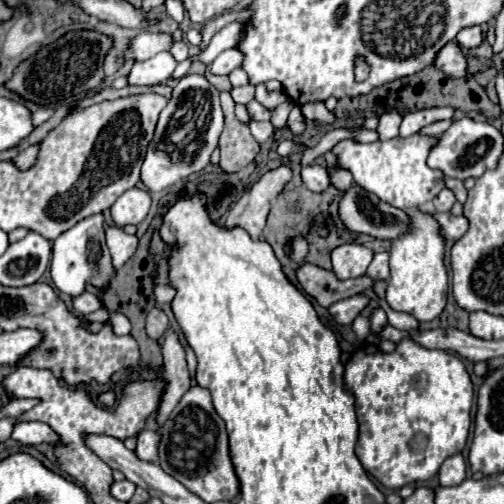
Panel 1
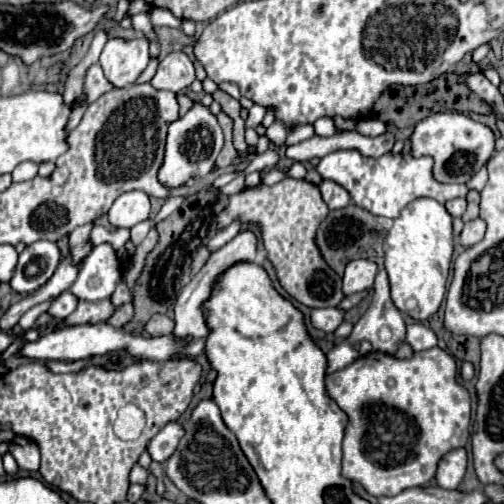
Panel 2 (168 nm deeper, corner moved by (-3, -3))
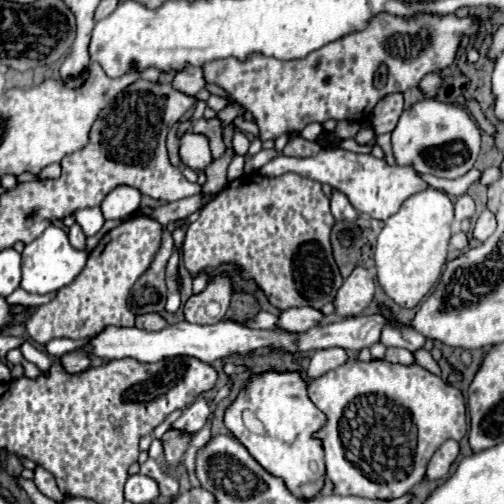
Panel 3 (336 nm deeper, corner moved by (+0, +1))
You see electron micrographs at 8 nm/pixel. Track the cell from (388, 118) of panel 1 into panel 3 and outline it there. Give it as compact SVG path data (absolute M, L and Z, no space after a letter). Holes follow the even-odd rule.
M272 148L272 150L260 150L258 154L254 154L254 156L244 156L244 172L248 174L248 172L258 172L266 162L270 162L274 156L276 156L278 152Z

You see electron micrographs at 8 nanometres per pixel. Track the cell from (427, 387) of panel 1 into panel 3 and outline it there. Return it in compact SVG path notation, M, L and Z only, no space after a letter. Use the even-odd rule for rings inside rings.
M348 360L336 370L326 372L308 386L308 396L326 416L324 428L316 438L324 444L326 476L338 496L362 496L370 500L394 500L408 494L426 474L426 464L446 440L462 440L466 434L466 404L458 388L430 374L422 366L390 364L386 360Z

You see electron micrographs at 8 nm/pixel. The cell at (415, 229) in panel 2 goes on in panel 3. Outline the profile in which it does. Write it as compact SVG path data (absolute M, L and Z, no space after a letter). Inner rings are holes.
M428 186L426 190L404 200L400 210L390 216L376 240L374 260L382 290L400 306L414 308L430 288L440 280L446 264L448 240L452 236L454 204L442 190Z

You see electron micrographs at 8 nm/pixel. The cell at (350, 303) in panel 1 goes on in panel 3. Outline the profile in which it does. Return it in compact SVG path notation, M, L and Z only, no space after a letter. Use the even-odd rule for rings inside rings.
M310 306L288 308L288 310L280 312L276 326L280 330L286 330L286 332L304 332L304 330L320 324L322 318L324 318L324 314L314 310L314 308L310 308Z

